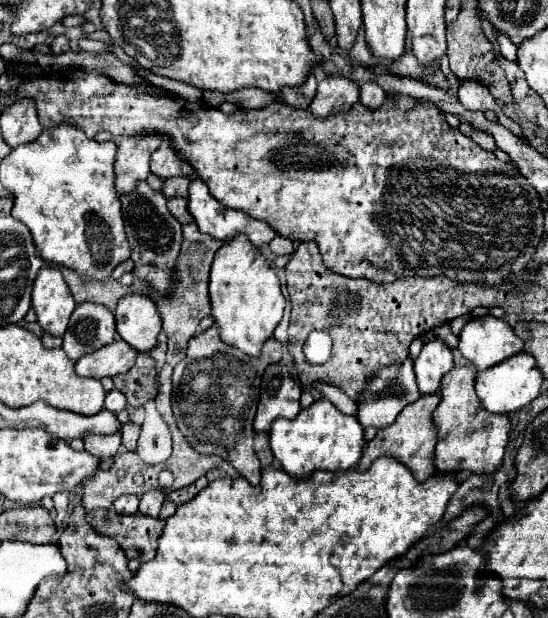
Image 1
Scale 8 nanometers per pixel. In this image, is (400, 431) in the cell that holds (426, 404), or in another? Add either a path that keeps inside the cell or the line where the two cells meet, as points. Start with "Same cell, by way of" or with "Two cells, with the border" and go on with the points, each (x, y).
Same cell, by way of (415, 420)

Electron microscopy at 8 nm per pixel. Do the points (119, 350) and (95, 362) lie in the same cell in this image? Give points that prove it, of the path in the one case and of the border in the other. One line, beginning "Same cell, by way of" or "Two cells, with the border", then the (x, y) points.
Same cell, by way of (107, 362)

